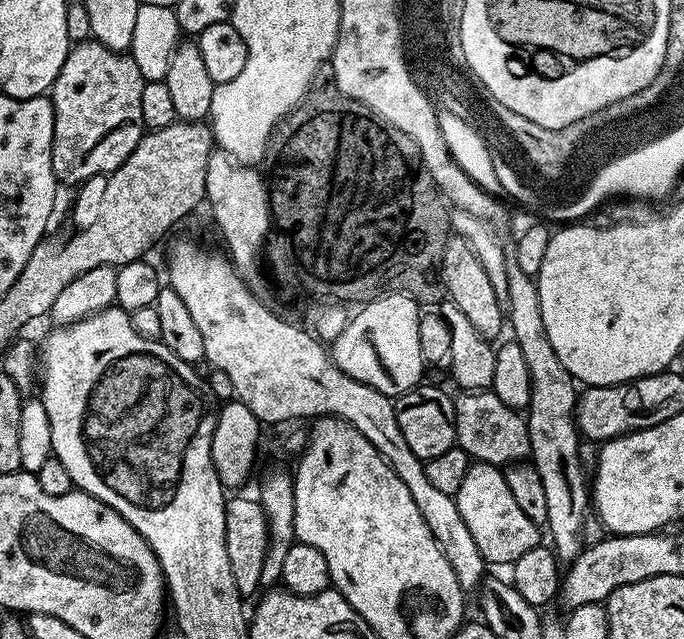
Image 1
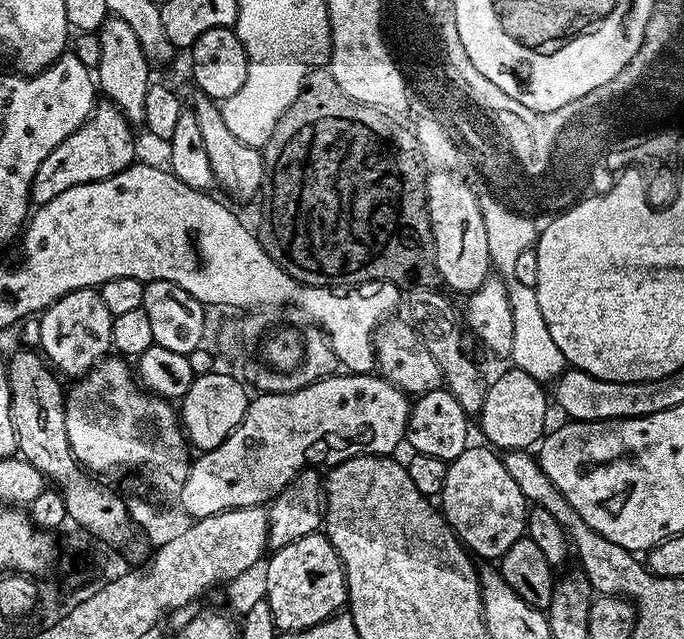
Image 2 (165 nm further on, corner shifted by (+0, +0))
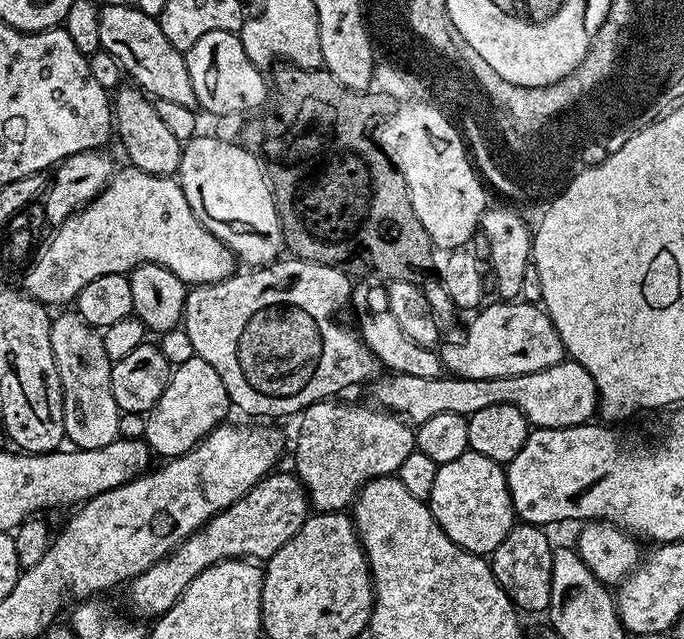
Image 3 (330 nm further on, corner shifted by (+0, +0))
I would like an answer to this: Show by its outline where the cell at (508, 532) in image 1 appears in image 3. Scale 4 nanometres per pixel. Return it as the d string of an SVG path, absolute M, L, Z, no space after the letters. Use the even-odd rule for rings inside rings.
M471 450L464 452L462 458L454 458L454 462L440 465L426 503L444 533L478 556L491 554L514 523L507 471L498 462Z

